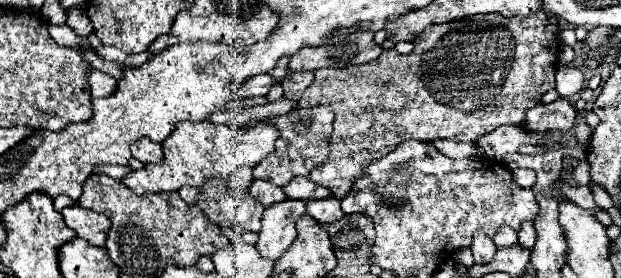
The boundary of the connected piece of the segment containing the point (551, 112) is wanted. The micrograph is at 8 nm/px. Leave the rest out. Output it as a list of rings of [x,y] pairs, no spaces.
[[[557,98],[549,104],[537,104],[531,110],[527,110],[525,128],[531,128],[535,132],[545,130],[571,130],[575,126],[575,108],[567,98]]]

